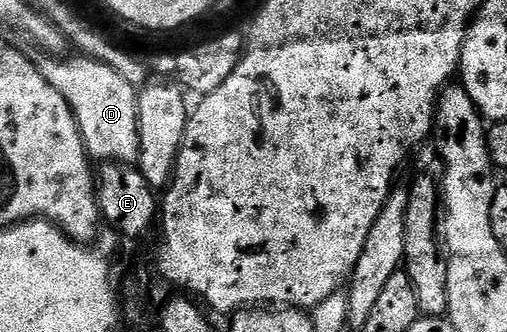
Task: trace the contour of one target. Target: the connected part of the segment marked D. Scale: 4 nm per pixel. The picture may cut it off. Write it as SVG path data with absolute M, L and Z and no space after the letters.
M44 56L41 57L42 60L39 59L38 65L42 76L51 86L58 88L58 92L62 92L62 96L70 104L89 159L100 164L135 163L140 151L137 130L137 87L130 80L126 80L126 76L122 76L97 58L72 57Z

